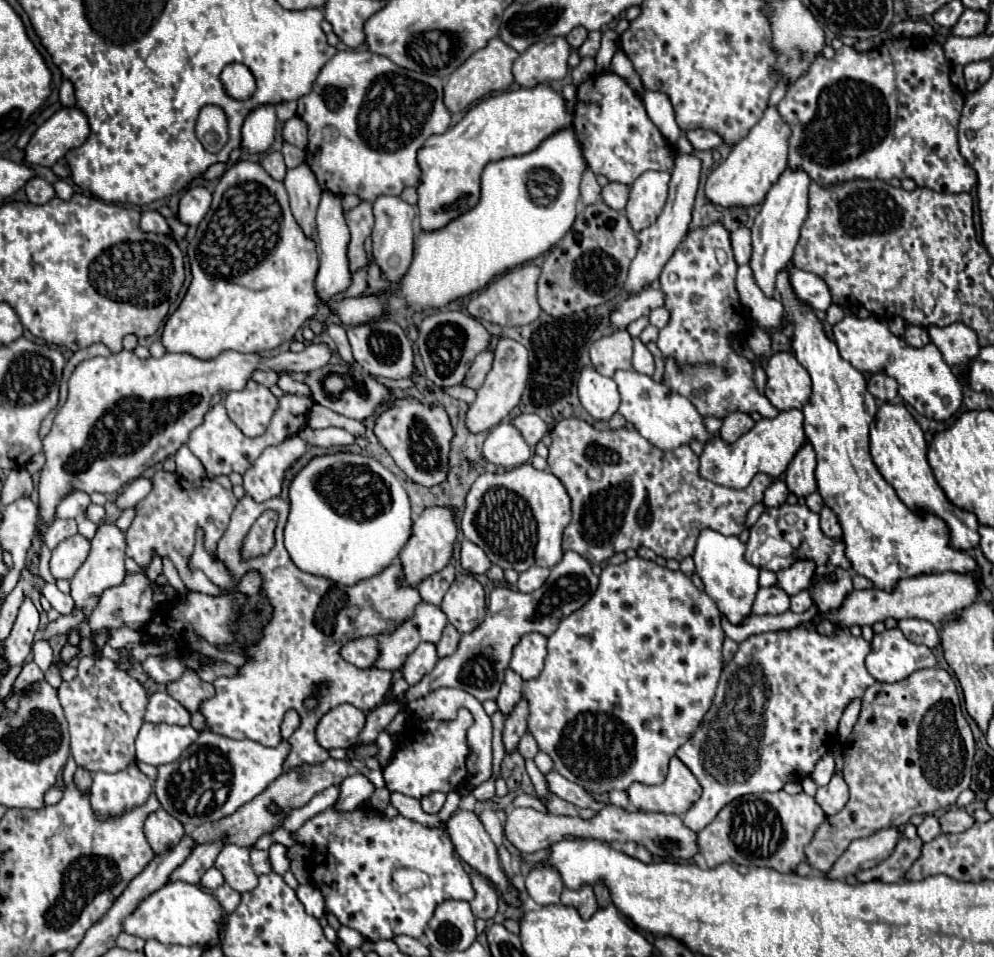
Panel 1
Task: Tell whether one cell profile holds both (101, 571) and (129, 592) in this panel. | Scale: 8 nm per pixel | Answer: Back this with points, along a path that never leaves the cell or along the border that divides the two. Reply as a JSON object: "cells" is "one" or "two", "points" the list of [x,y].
{"cells":"two","points":[[88,621],[90,620],[90,615],[93,615],[94,609],[98,606],[102,593],[110,590],[110,587],[122,586],[125,583],[127,572]]}

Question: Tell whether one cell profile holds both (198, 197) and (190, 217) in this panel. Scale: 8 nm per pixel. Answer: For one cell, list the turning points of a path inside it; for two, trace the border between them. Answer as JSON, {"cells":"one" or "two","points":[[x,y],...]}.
{"cells":"one","points":[[204,203]]}

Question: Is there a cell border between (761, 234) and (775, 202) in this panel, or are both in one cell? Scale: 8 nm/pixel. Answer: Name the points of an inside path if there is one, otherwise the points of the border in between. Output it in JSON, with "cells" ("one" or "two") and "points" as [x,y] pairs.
{"cells":"one","points":[[769,219]]}

